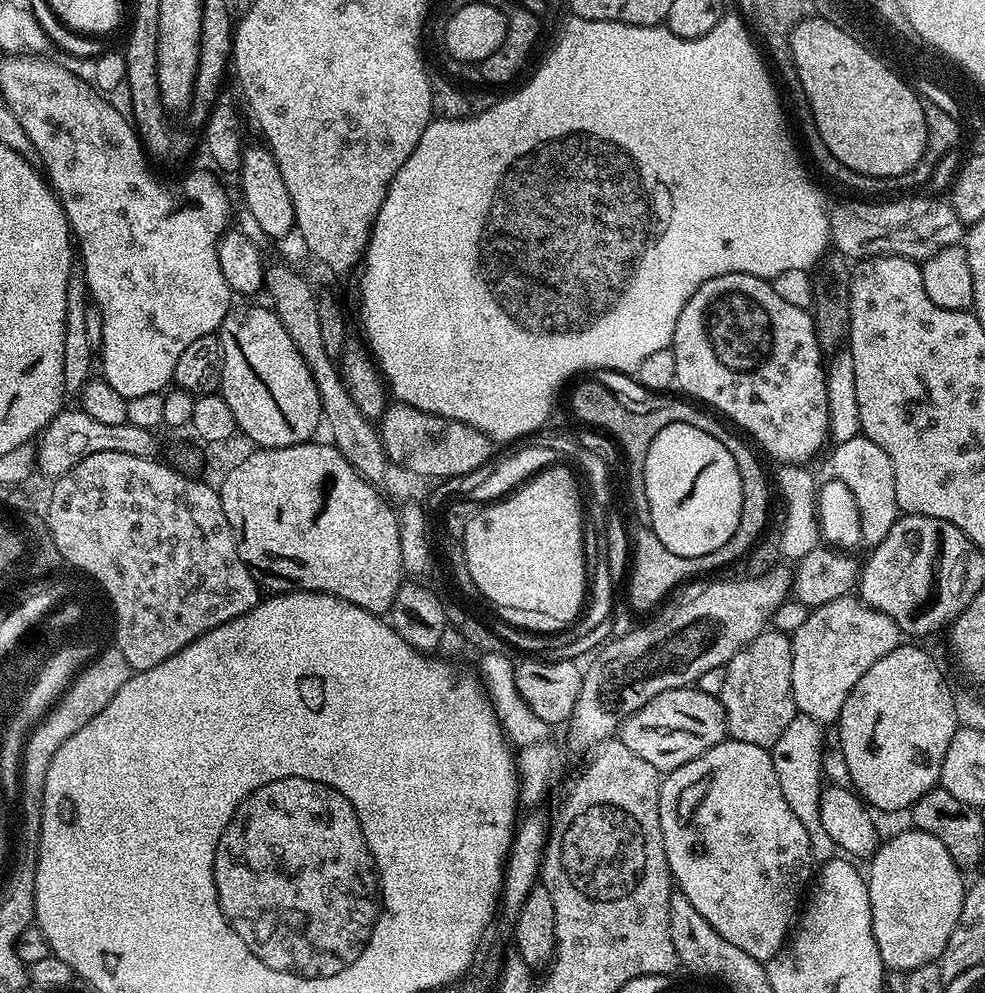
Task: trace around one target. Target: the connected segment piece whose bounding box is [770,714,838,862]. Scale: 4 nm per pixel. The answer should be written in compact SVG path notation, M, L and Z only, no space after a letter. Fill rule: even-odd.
M797 714L770 749L774 770L778 774L778 786L782 786L782 794L790 805L790 810L794 810L798 822L802 822L806 834L810 834L810 850L813 861L816 862L833 859L838 852L834 838L826 834L826 829L822 827L822 818L818 814L822 787L820 759L824 756L824 736L820 730L822 724L819 721Z

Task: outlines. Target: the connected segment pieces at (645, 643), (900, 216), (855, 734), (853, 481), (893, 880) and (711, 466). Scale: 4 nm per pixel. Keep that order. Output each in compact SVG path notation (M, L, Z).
M777 566L761 577L716 580L713 584L704 584L689 596L669 599L652 616L657 615L649 624L644 624L641 628L640 625L633 626L630 634L609 639L610 642L601 650L600 657L584 672L582 690L578 694L578 702L574 702L570 721L573 738L584 744L595 745L615 737L624 719L646 706L650 698L658 698L658 694L666 694L666 690L695 685L696 680L706 674L706 670L724 668L732 661L734 654L738 654L738 650L745 648L769 627L774 610L778 610L783 600L789 599L793 575L791 567Z
M908 194L905 196L898 196L895 198L880 198L877 204L867 204L867 199L864 198L852 198L856 200L848 200L845 204L840 204L837 208L833 207L828 214L828 234L830 237L830 244L833 249L835 247L838 251L841 252L844 256L853 256L853 261L859 262L869 256L902 256L906 257L908 260L915 260L917 262L923 262L927 260L929 257L933 255L933 253L937 252L940 249L948 248L952 244L959 243L966 232L966 226L961 222L958 218L956 212L953 210L951 203L947 201L940 201L940 198L934 198L938 200L932 200L930 198L924 198L922 196L916 196L920 194Z
M901 643L899 648L890 650L886 658L878 658L878 662L858 678L854 690L847 693L838 717L840 752L844 755L844 768L852 779L851 787L877 813L911 809L922 794L939 785L942 758L946 758L950 738L954 738L958 727L951 686L944 681L935 658L926 649L915 648L912 644L915 643Z
M863 434L836 444L833 449L819 470L815 471L816 483L822 485L838 481L851 490L858 506L862 539L866 544L875 546L890 532L900 512L894 494L893 463L890 456L876 442Z
M907 830L892 836L877 847L870 858L872 864L866 868L868 893L870 894L870 914L874 938L878 942L878 954L885 969L907 974L923 964L939 961L946 942L950 942L950 933L962 914L962 902L966 891L965 873L950 858L950 850L934 834L919 830Z
M672 424L660 430L646 454L644 480L650 508L649 525L666 550L682 556L709 554L729 541L737 529L742 509L742 485L738 469L730 450L726 450L722 442L705 431L684 424Z

